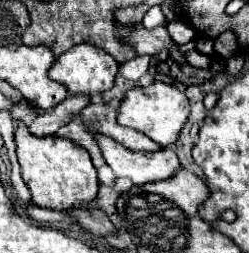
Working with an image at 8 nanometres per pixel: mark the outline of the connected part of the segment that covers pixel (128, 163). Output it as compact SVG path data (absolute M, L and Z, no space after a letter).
M91 131L95 141L101 147L103 159L113 169L117 177L127 177L135 185L143 185L149 181L161 181L171 177L181 165L177 155L171 149L159 149L155 153L139 153L115 143L113 139Z

